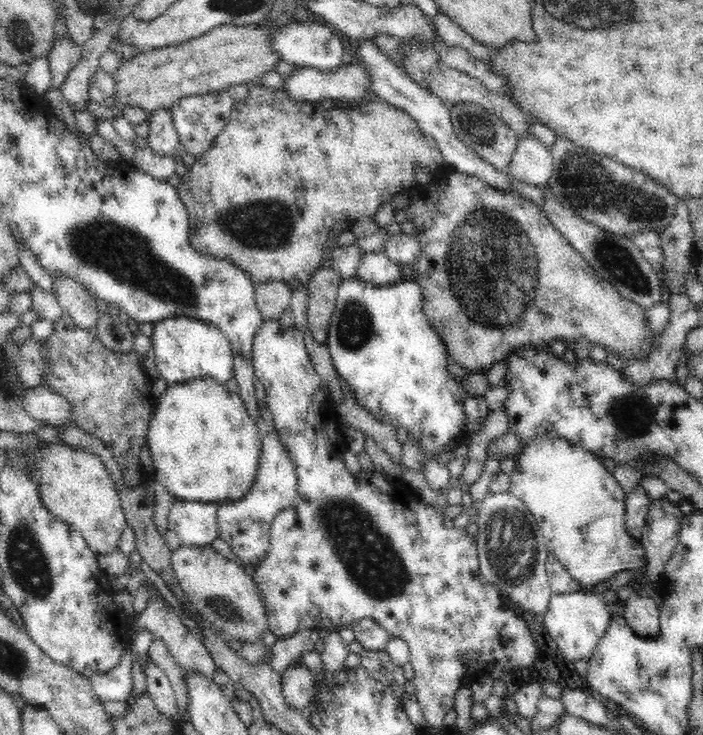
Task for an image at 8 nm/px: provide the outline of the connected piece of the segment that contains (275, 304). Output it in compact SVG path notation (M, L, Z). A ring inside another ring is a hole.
M264 281L256 285L256 303L264 320L280 319L291 307L293 288L283 281Z

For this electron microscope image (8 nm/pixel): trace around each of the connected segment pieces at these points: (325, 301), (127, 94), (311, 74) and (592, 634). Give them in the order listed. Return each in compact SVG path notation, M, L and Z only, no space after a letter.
M322 267L314 272L308 284L307 326L314 341L327 346L328 328L334 316L336 296L343 278L335 269Z
M223 24L202 36L162 48L138 53L120 63L111 76L115 80L115 104L124 109L137 106L149 114L160 109L169 110L180 99L209 92L226 91L230 82L256 82L262 74L274 70L278 62L269 45L270 30L260 27Z
M360 63L342 64L336 70L330 72L321 72L316 68L298 67L298 70L284 79L284 89L293 100L311 101L322 103L325 100L333 101L334 99L348 99L350 101L359 101L371 90L371 82L367 77L368 71L360 67Z
M580 590L564 594L552 594L548 608L544 612L542 619L548 634L556 642L558 650L574 663L581 658L590 660L594 654L599 640L611 624L613 613L608 609L608 604L602 601L600 594L592 590Z

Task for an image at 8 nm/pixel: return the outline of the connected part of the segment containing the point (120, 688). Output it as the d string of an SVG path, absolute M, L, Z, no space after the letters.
M130 646L123 650L122 662L104 674L90 676L91 687L100 700L110 702L124 702L132 693L132 667L135 659Z

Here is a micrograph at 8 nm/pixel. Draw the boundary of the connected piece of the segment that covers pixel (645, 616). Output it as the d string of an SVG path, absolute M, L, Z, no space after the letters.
M632 592L624 603L623 617L632 630L642 638L656 639L660 635L660 610L646 594Z

